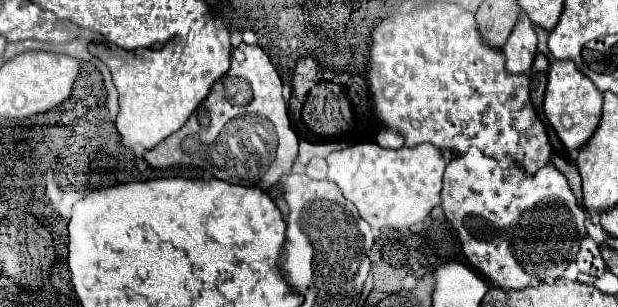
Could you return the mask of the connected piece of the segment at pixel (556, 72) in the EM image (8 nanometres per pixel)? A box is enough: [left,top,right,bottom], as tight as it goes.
[544,60,602,152]

